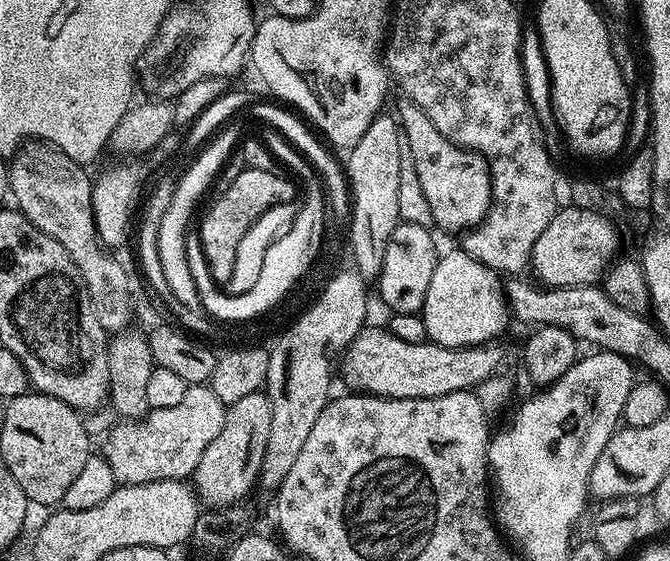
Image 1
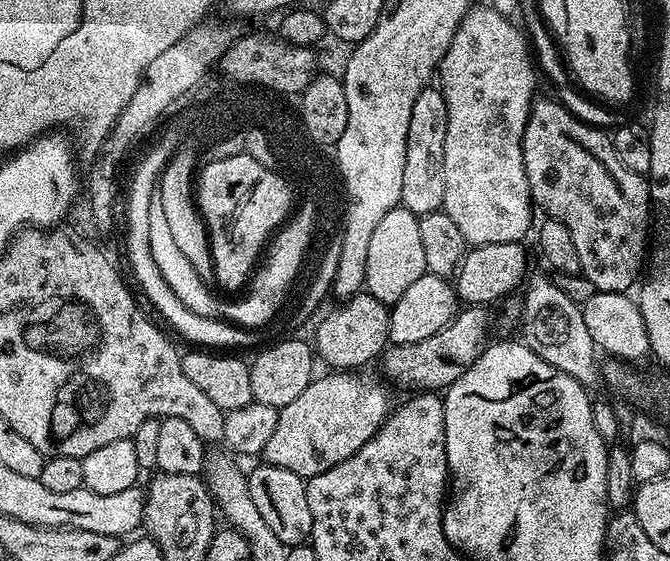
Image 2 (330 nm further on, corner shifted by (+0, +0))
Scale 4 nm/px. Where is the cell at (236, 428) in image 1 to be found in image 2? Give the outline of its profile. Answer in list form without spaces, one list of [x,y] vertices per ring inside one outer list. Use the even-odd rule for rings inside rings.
[[[484,306],[465,307],[457,311],[452,321],[442,326],[442,330],[438,330],[438,334],[430,334],[430,338],[422,338],[422,342],[392,344],[385,348],[382,353],[385,376],[383,379],[389,385],[412,388],[408,390],[447,390],[458,378],[462,378],[462,374],[466,374],[469,366],[488,347],[488,327],[491,324],[493,327],[494,324],[493,317],[491,320],[488,312],[489,309]]]

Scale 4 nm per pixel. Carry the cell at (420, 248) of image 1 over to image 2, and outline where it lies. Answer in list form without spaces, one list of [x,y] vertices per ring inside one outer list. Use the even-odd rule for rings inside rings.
[[[398,206],[378,222],[370,238],[370,247],[366,252],[366,282],[364,288],[378,302],[393,305],[406,294],[406,290],[418,278],[426,275],[426,254],[422,250],[422,233],[418,231],[420,217],[403,206]]]

